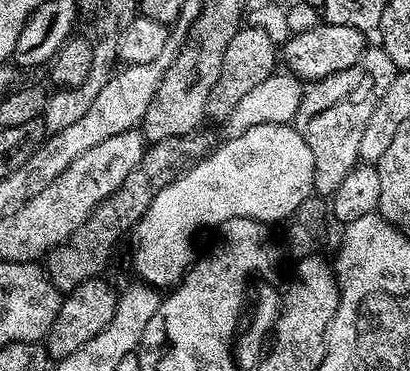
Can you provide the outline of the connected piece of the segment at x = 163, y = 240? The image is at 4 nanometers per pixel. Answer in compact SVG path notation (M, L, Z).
M279 122L259 124L255 128L247 128L247 132L242 134L226 137L216 149L194 162L174 182L167 184L167 188L163 188L163 192L159 192L155 200L151 200L151 208L141 213L135 227L137 251L133 254L133 266L137 269L137 276L147 286L177 286L195 261L193 241L200 230L209 230L212 226L213 229L219 228L232 218L255 218L266 224L284 223L293 215L295 208L299 208L299 204L303 204L303 200L307 200L314 193L314 176L315 156L311 156L307 140L303 140L303 136L299 136L299 132L292 125Z

